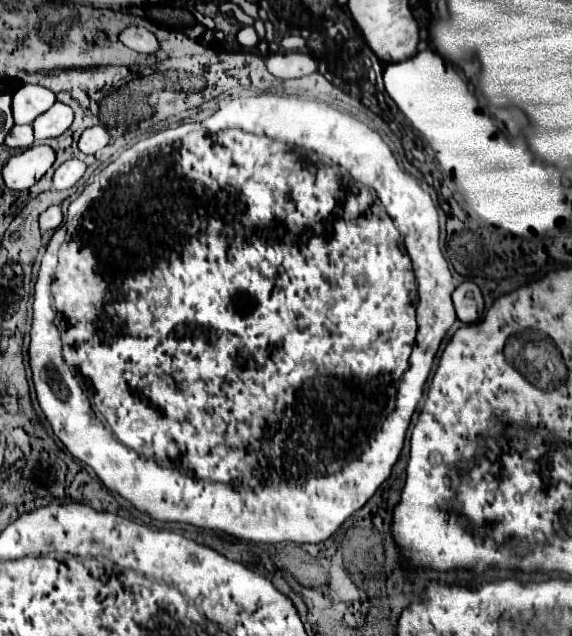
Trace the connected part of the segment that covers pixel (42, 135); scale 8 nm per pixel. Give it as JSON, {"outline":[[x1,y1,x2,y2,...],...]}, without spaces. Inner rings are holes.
{"outline":[[58,101,50,111,42,113,40,117,34,119,34,123,32,123,34,137,36,137,36,141,46,141,46,139,58,137,72,125,72,121,74,121,74,111,70,109,70,105]]}

